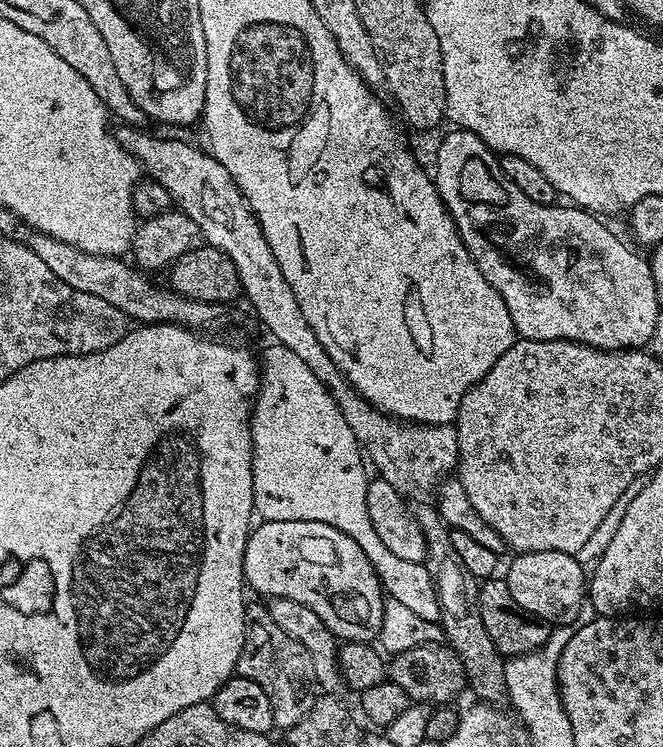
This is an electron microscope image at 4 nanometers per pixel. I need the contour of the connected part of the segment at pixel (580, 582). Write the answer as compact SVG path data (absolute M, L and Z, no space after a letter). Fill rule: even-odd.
M521 552L511 557L512 565L508 568L506 579L514 602L518 602L521 612L544 621L549 626L571 624L575 621L578 610L586 603L586 568L576 561L571 552Z

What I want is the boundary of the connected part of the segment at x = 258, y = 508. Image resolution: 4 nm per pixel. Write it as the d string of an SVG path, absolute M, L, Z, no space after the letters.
M269 343L260 364L260 387L255 389L252 406L252 498L255 513L268 521L316 521L326 522L361 546L366 558L374 566L383 591L409 608L424 620L438 622L440 607L433 579L424 564L397 558L375 533L366 511L366 490L369 473L364 473L366 460L360 444L354 438L354 430L346 422L336 399L328 387L314 375L314 370L286 346Z

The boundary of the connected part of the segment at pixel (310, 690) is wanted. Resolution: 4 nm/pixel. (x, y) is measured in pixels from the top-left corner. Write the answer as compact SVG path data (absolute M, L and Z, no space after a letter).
M249 603L246 608L246 623L244 626L244 641L240 657L236 663L235 675L250 678L250 682L258 682L262 690L266 690L266 698L270 698L270 706L274 710L274 725L277 729L287 730L302 722L306 714L312 711L318 699L318 687L314 674L313 662L302 643L290 638L270 616L263 603Z

